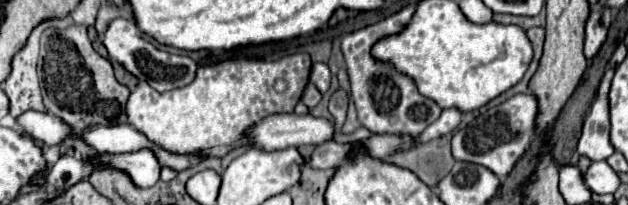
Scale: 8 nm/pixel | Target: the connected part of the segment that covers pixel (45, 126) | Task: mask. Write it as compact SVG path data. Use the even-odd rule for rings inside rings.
M26 111L16 119L16 123L34 139L44 141L48 145L45 158L49 164L54 164L59 158L58 143L70 139L70 127L50 113Z

